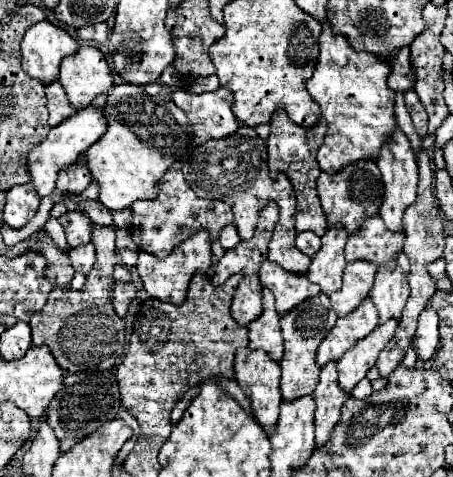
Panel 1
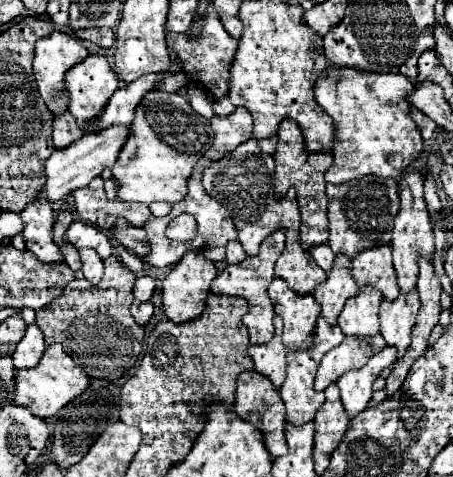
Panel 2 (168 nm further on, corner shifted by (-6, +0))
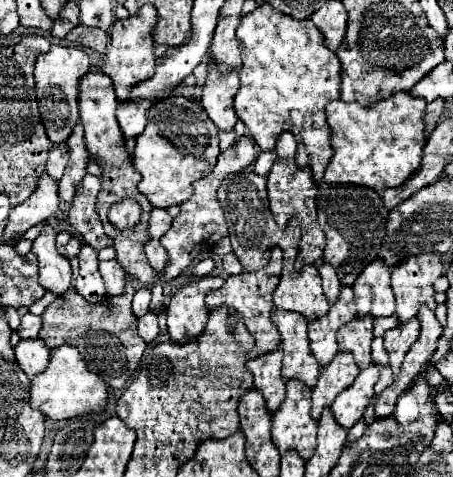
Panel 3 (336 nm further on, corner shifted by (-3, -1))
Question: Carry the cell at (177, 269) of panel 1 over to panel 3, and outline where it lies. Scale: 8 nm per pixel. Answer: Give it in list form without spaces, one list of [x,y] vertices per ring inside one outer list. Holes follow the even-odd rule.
[[[202,277],[196,279],[170,299],[170,305],[166,309],[168,319],[168,333],[174,343],[188,343],[194,341],[204,333],[206,321],[208,321],[208,309],[204,305],[204,297],[208,291],[220,289],[220,277]]]

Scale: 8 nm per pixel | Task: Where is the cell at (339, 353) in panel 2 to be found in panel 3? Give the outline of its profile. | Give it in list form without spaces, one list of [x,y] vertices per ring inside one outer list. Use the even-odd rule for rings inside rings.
[[[338,353],[332,359],[332,363],[320,371],[318,385],[312,391],[312,411],[310,411],[312,419],[318,421],[322,415],[322,409],[330,407],[332,401],[340,395],[340,391],[348,389],[354,383],[358,373],[360,369],[356,367],[352,355]]]

